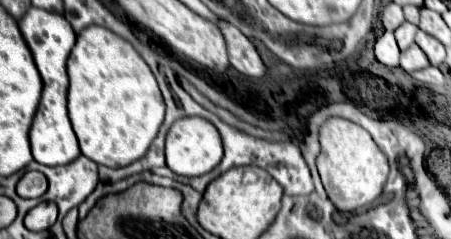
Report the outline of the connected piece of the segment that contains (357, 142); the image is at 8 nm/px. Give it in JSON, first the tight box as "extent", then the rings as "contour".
{"extent":[317,118,389,212],"contour":[[[329,118],[321,126],[319,142],[321,154],[317,156],[317,168],[325,192],[339,212],[355,212],[357,208],[373,204],[383,194],[389,162],[367,130],[345,118]]]}

